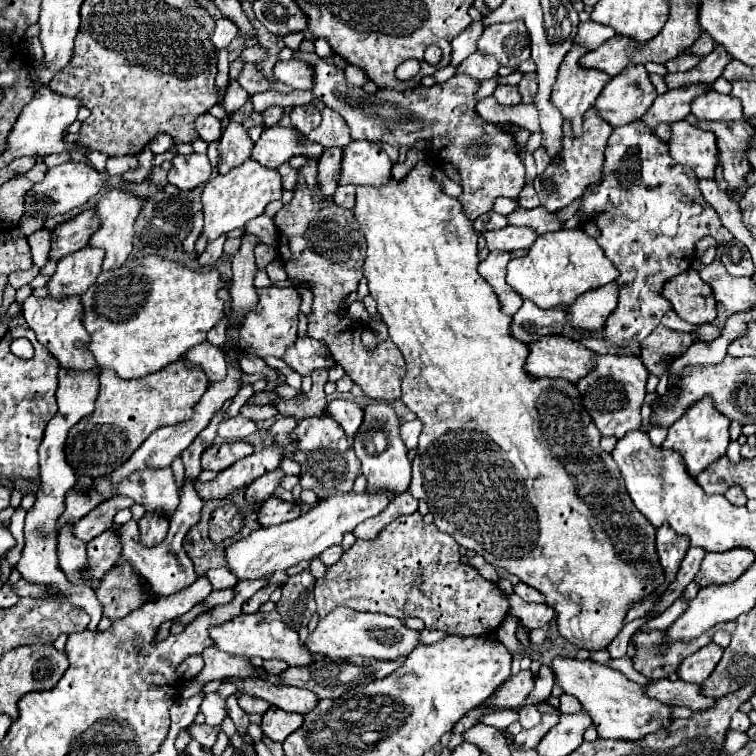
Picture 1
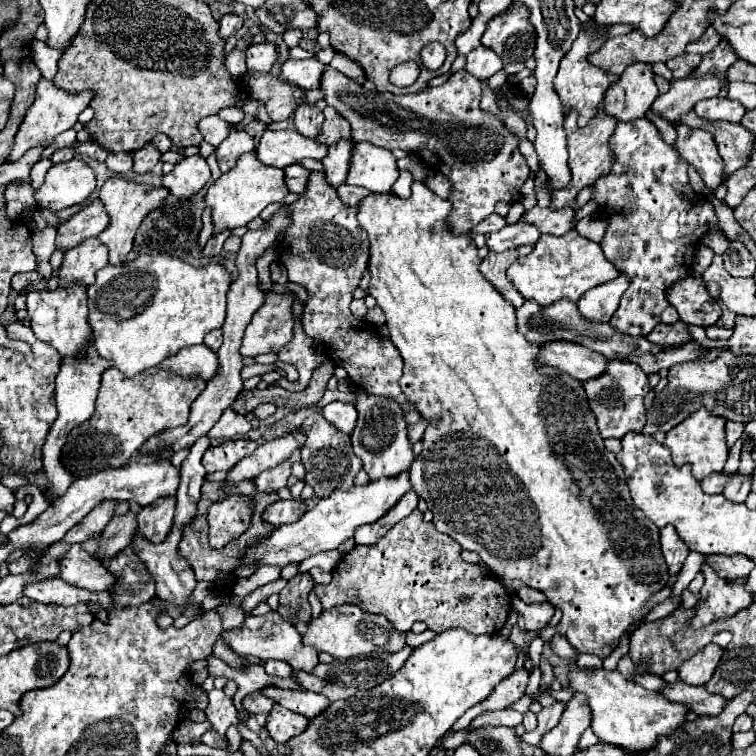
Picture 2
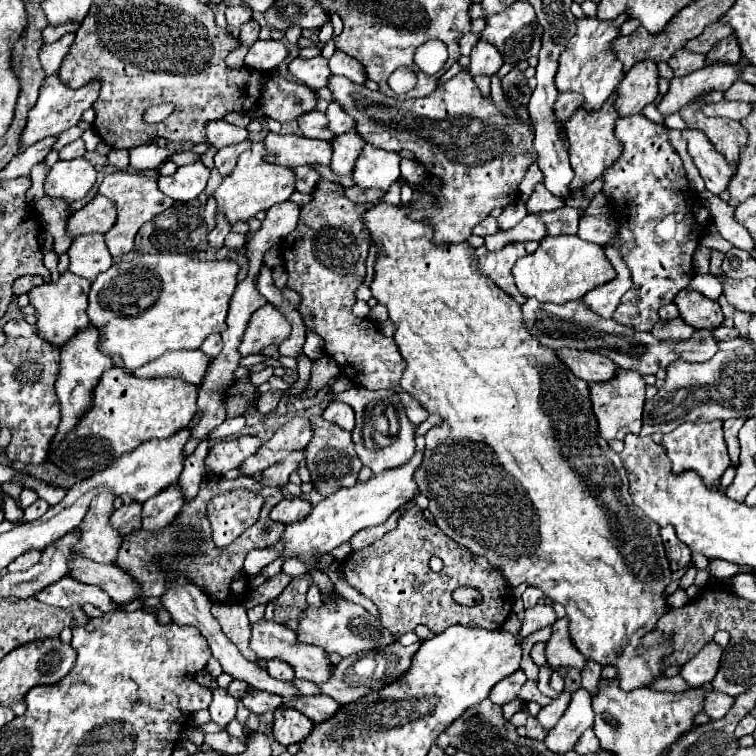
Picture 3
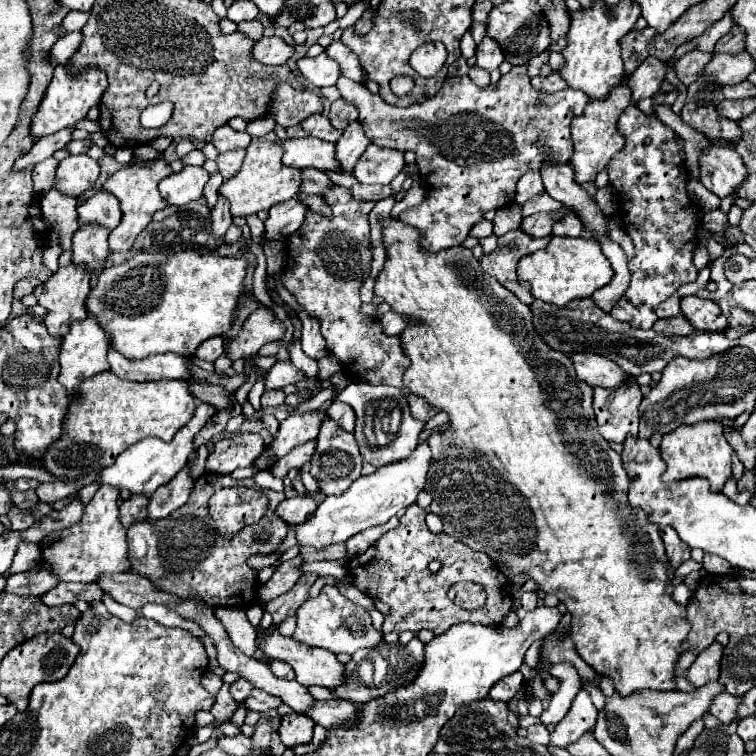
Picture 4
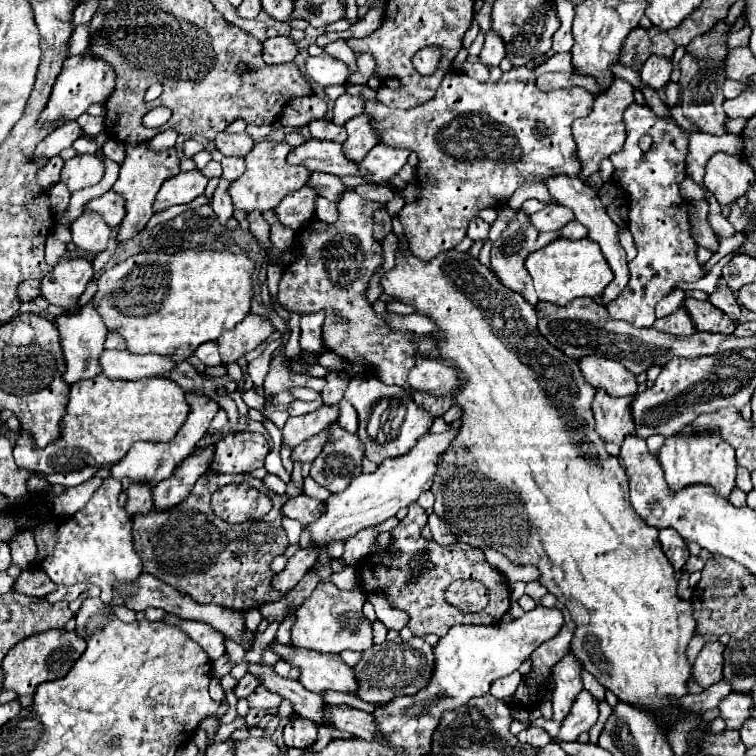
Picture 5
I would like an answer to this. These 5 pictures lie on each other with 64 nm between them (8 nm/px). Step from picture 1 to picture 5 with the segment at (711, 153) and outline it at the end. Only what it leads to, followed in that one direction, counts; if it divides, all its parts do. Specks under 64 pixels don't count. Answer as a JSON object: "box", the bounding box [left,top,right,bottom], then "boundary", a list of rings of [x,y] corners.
{"box":[704,152,754,204],"boundary":[[[716,152],[706,162],[704,186],[716,196],[720,204],[730,204],[744,196],[746,188],[754,182],[754,172],[748,162],[738,154]]]}

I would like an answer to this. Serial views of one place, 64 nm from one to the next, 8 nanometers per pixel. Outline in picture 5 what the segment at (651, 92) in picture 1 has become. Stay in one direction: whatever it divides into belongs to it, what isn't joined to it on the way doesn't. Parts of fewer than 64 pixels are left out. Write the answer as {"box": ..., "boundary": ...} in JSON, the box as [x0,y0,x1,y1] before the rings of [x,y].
{"box":[640,56,672,90],"boundary":[[[650,56],[640,70],[640,80],[652,90],[660,90],[670,80],[670,72],[672,72],[670,58]]]}

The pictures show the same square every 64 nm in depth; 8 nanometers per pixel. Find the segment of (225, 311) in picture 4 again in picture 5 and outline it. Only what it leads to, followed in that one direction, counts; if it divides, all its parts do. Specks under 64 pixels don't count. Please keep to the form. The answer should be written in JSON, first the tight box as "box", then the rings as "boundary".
{"box":[92,252,254,356],"boundary":[[[142,252],[108,268],[98,278],[98,292],[94,294],[92,304],[102,316],[106,328],[124,338],[128,352],[192,356],[200,344],[216,340],[224,330],[232,330],[250,312],[252,268],[254,262],[248,256],[236,256],[230,252]]]}

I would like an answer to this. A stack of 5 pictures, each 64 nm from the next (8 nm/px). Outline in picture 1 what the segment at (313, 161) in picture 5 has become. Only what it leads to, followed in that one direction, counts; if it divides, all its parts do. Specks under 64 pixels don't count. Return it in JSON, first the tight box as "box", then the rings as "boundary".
{"box":[250,126,324,168],"boundary":[[[272,126],[266,128],[260,140],[254,144],[250,158],[260,162],[264,168],[278,168],[288,158],[302,154],[308,158],[320,158],[324,148],[320,144],[308,142],[304,136],[298,138],[294,128]]]}

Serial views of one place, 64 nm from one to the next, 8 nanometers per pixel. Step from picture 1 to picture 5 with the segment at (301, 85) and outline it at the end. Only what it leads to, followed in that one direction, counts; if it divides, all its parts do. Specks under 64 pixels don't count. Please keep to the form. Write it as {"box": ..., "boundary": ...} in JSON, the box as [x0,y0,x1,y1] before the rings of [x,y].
{"box":[306,54,350,86],"boundary":[[[320,54],[316,58],[308,58],[306,60],[306,76],[314,82],[318,82],[320,86],[336,86],[336,84],[344,84],[350,76],[346,64],[342,64],[340,60],[328,56],[328,54]]]}

